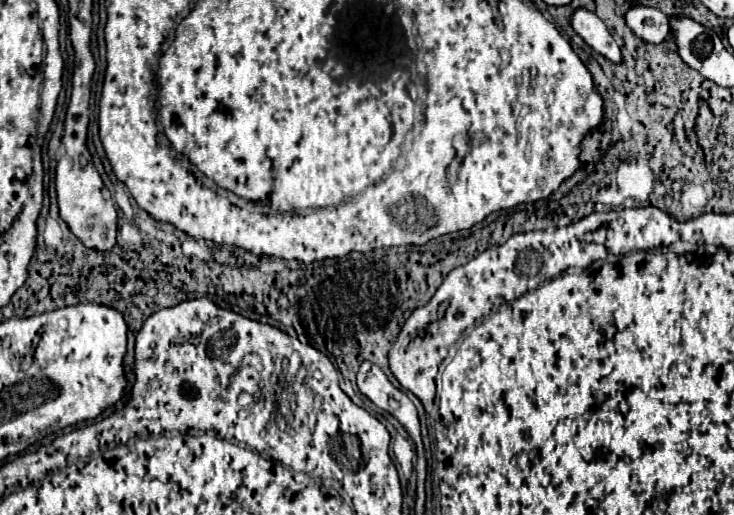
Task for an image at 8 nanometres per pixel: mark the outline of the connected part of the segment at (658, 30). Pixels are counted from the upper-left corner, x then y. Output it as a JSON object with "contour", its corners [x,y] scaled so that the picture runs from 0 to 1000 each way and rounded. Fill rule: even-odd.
{"contour":[[[866,10],[853,25],[853,49],[880,83],[899,87],[913,68],[910,29],[891,14]]]}

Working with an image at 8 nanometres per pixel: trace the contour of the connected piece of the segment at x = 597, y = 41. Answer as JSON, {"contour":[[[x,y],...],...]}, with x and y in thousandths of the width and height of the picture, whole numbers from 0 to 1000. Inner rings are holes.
{"contour":[[[787,17],[779,29],[779,52],[809,99],[815,99],[817,107],[823,107],[828,118],[834,118],[839,126],[847,122],[845,91],[839,87],[837,72],[826,56],[823,41],[815,37],[809,25],[804,25],[798,17]]]}

